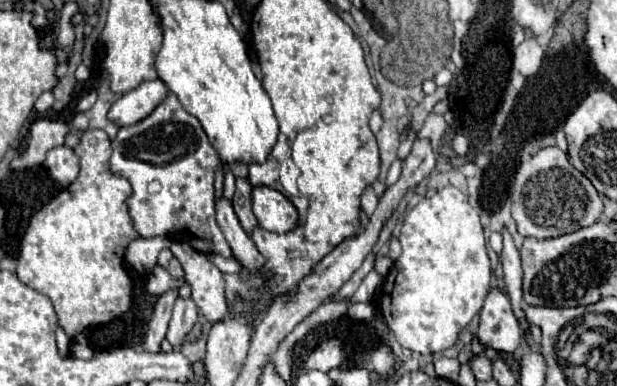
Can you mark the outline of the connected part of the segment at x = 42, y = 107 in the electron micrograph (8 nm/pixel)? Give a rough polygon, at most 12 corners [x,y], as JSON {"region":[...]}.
{"region":[[43,92],[35,102],[37,114],[49,112],[55,102],[53,92]]}

